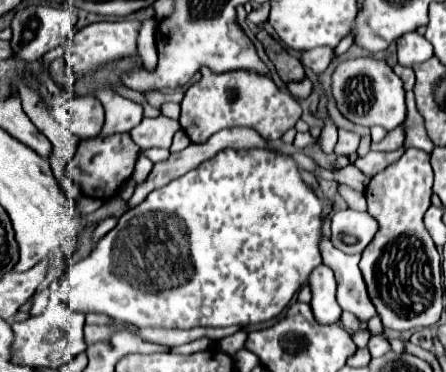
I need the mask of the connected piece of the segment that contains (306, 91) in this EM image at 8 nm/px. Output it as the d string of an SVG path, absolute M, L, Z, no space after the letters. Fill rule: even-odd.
M307 77L301 83L289 83L287 87L295 99L305 99L311 95L311 81Z

